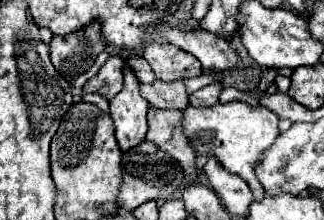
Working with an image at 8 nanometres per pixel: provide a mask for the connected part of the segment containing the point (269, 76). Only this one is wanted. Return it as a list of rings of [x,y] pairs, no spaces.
[[[266,68],[266,70],[264,70],[264,74],[262,74],[262,78],[260,78],[260,84],[258,84],[259,93],[264,93],[268,90],[268,86],[274,82],[276,74],[278,74],[278,68]]]

